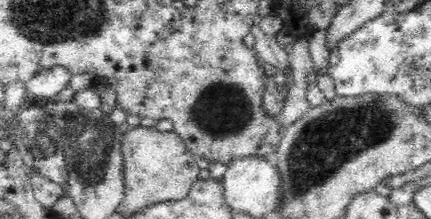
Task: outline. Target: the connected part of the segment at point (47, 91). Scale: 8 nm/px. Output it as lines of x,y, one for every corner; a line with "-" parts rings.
54,66
39,72
26,83
26,90
39,99
54,97
71,84
73,71
67,67

